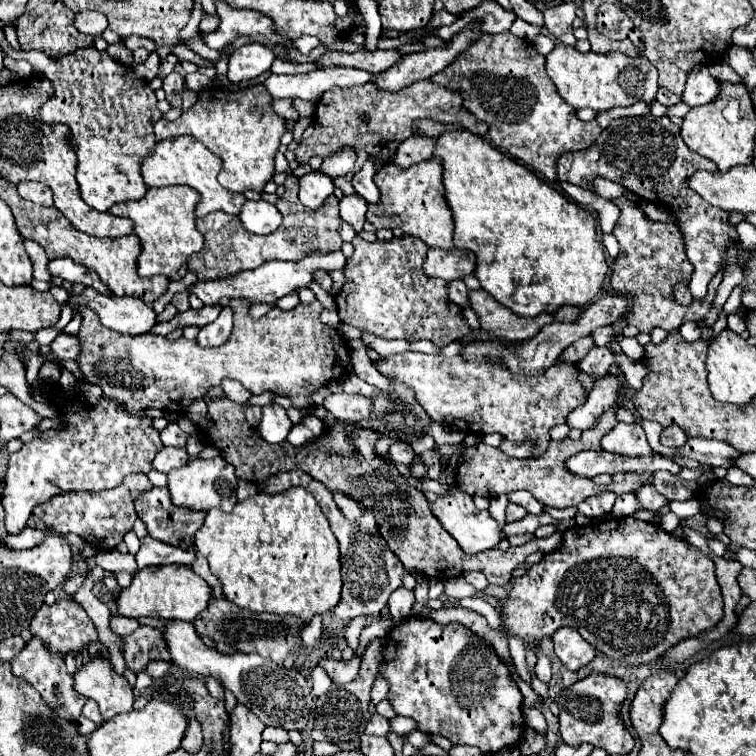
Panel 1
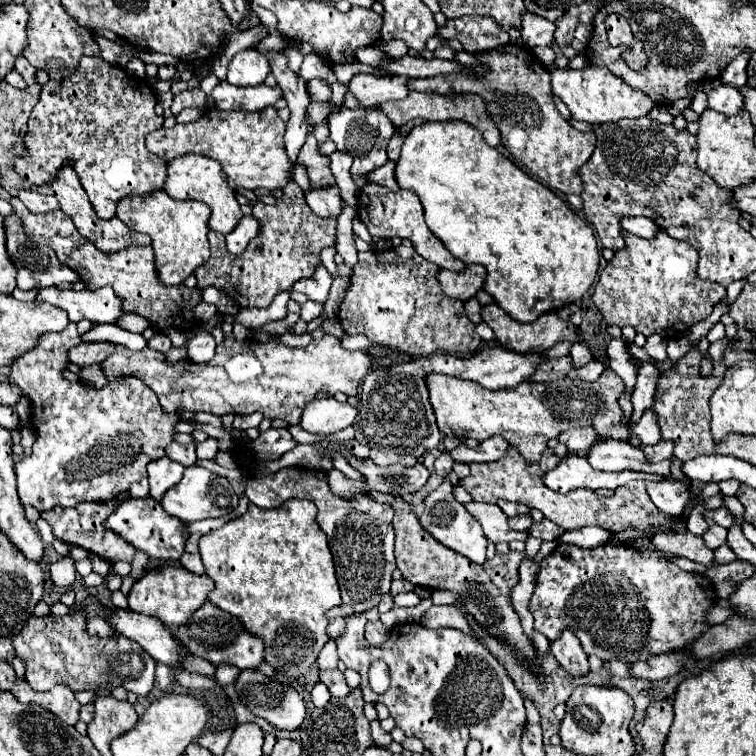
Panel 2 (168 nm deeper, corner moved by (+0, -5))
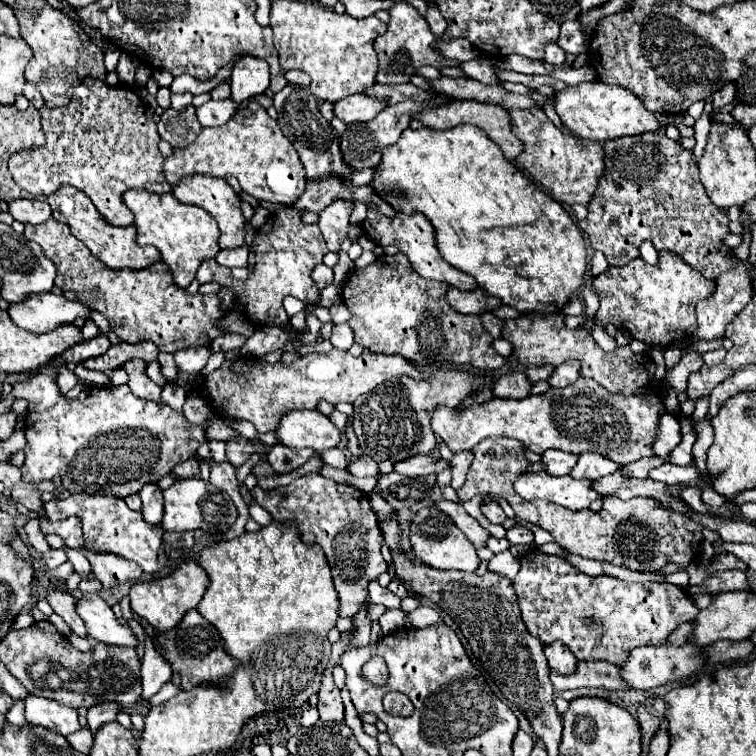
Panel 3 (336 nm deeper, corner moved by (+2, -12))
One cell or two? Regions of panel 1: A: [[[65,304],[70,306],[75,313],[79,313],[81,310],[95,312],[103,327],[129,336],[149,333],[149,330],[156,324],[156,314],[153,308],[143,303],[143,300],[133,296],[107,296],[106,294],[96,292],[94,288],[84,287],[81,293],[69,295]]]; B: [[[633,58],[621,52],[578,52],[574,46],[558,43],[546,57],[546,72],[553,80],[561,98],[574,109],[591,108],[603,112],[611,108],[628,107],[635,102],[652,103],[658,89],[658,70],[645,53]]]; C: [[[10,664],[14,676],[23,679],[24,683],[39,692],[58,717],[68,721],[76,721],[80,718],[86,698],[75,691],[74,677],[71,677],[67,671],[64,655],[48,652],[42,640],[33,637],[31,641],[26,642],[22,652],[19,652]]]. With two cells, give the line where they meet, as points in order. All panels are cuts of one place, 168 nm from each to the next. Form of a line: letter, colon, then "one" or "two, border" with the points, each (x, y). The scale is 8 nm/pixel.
A: one
B: one
C: one

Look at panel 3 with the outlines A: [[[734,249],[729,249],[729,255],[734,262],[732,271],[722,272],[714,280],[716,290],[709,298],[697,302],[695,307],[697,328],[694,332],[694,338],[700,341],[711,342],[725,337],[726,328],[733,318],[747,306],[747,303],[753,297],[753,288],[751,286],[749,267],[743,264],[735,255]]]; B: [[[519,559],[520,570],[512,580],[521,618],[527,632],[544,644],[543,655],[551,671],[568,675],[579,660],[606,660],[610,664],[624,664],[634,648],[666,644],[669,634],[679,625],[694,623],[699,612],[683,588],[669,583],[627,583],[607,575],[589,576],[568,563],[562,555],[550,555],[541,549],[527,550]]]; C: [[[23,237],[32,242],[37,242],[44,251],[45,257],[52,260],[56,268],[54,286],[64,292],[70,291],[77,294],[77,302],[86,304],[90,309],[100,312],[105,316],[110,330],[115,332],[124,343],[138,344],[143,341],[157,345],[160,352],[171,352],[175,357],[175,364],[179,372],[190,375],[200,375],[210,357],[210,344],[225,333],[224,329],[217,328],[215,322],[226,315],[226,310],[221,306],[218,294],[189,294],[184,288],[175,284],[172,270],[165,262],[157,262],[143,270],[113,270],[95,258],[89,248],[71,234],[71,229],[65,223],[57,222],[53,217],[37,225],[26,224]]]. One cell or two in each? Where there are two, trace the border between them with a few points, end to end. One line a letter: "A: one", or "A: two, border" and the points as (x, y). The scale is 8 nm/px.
A: one
B: two, border (544, 644), (560, 640), (578, 660)
C: two, border (209, 347), (202, 345), (181, 347), (173, 353)

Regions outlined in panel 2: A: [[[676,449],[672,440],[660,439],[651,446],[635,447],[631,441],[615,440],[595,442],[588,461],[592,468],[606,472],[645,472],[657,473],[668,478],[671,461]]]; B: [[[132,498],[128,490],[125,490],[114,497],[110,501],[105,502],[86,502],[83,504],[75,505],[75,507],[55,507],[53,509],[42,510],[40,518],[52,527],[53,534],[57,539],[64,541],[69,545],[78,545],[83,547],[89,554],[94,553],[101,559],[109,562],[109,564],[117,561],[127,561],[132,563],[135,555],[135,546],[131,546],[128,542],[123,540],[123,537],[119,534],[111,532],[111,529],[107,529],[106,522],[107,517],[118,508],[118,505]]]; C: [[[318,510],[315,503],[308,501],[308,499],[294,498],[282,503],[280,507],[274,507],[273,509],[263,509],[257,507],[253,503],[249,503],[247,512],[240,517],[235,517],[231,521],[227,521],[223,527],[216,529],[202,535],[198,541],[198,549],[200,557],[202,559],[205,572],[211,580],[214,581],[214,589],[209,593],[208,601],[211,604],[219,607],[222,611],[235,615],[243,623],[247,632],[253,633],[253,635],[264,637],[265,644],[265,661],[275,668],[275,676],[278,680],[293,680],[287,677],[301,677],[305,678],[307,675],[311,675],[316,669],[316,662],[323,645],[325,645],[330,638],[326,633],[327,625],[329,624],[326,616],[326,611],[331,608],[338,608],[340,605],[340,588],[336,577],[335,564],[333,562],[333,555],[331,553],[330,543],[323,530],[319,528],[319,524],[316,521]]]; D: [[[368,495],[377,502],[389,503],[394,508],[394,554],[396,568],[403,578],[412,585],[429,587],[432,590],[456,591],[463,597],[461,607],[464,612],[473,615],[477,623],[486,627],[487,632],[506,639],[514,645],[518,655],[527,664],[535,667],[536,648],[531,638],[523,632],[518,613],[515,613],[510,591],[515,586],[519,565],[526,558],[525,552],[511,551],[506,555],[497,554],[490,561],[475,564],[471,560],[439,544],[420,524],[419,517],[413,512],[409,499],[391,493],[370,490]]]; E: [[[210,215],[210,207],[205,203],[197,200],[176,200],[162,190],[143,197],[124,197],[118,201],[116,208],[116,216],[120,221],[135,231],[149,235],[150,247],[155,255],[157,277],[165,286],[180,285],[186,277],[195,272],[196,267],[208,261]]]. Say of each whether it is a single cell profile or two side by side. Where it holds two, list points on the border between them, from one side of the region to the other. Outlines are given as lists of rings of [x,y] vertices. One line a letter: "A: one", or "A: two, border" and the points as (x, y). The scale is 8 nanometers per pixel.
A: two, border (644, 446), (643, 455), (649, 461), (657, 462), (666, 458), (669, 459)
B: one
C: one
D: one
E: one

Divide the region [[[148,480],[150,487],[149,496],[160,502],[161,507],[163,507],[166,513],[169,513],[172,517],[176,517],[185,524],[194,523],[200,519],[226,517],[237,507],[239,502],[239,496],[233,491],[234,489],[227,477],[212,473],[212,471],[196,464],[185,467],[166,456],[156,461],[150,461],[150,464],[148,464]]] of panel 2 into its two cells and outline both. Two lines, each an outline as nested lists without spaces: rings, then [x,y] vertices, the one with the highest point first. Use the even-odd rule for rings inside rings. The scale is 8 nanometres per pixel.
[[[166,456],[156,461],[150,461],[148,464],[149,496],[160,502],[163,494],[177,485],[183,477],[185,468],[185,466]]]
[[[193,464],[185,468],[183,477],[177,485],[163,494],[160,505],[166,513],[185,524],[194,523],[200,519],[222,518],[229,515],[239,502],[239,496],[233,490],[227,477],[222,477]]]

